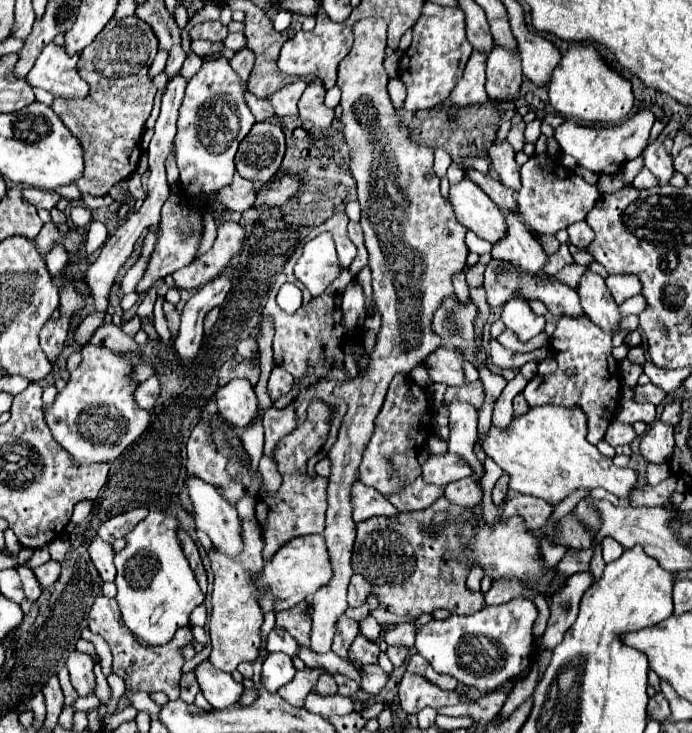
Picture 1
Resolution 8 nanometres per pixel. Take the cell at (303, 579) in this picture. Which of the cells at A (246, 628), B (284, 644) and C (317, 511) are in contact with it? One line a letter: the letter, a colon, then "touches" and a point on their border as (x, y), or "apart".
A: touches (260, 589)
B: apart
C: touches (291, 540)

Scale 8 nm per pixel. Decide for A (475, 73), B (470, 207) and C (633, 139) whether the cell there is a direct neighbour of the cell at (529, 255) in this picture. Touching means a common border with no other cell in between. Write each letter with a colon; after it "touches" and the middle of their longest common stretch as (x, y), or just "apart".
A: apart
B: touches (506, 230)
C: apart

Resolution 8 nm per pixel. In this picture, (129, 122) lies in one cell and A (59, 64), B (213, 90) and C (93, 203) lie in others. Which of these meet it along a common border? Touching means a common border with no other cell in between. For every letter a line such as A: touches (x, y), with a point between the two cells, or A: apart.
A: touches (84, 80)
B: apart
C: touches (94, 196)

